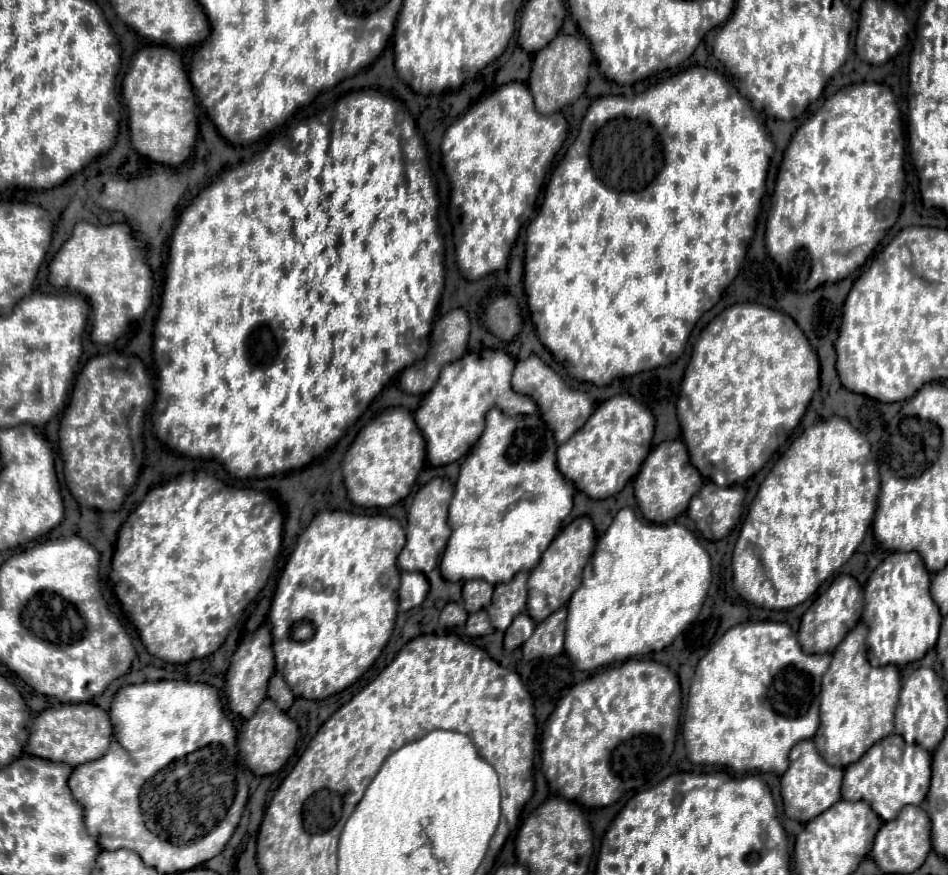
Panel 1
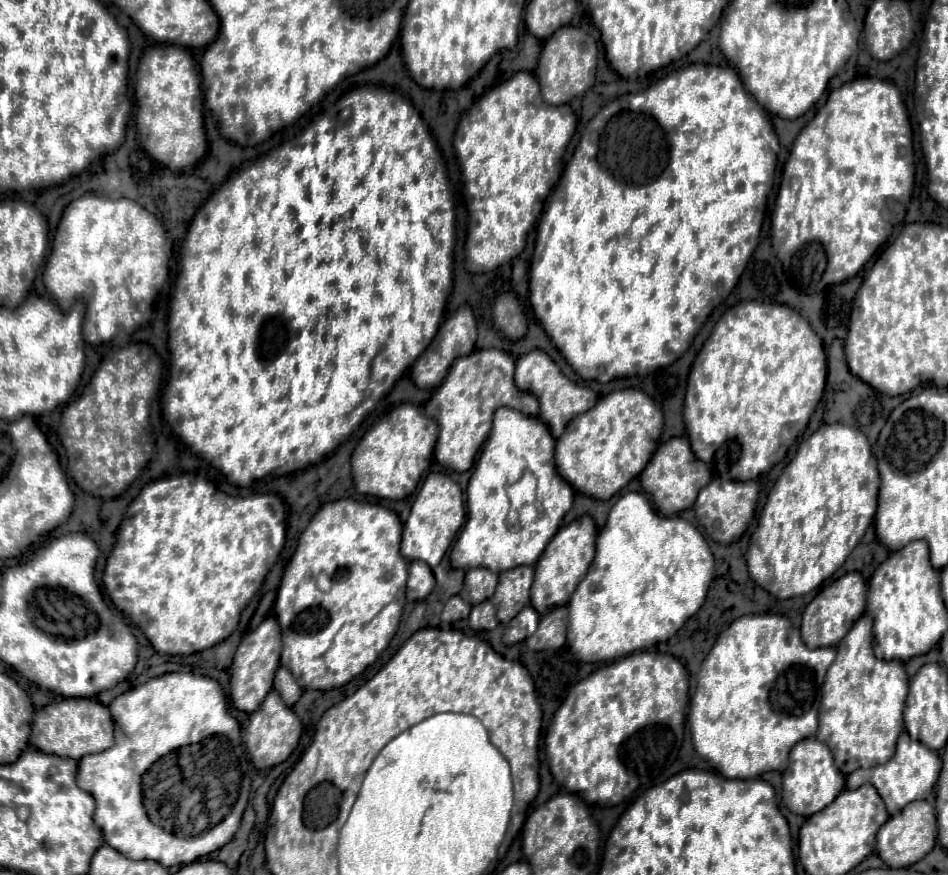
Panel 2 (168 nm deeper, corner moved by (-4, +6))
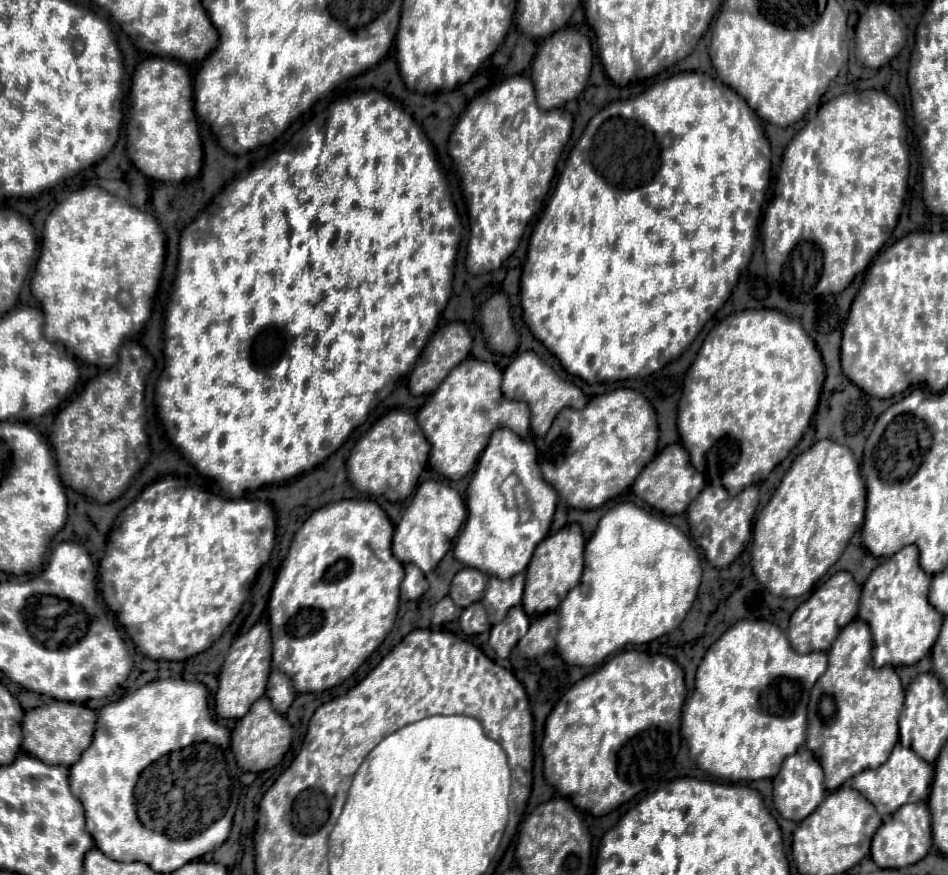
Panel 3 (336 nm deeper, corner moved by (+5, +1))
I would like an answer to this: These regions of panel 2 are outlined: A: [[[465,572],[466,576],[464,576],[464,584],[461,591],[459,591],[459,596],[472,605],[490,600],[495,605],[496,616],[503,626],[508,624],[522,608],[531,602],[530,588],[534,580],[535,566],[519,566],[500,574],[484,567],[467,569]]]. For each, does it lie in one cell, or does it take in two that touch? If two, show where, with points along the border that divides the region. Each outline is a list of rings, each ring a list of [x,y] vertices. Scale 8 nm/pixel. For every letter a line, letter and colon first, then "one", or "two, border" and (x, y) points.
A: two, border (499, 574), (495, 591), (488, 599)

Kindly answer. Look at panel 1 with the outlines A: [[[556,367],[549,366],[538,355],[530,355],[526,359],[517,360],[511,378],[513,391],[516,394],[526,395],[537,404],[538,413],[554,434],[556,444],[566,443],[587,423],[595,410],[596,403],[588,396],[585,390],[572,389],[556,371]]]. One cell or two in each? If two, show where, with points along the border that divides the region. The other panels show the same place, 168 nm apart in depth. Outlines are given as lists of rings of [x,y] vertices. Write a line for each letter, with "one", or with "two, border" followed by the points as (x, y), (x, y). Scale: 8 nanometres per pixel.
A: one

